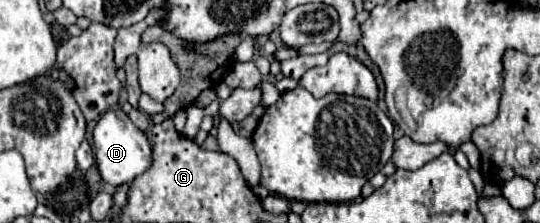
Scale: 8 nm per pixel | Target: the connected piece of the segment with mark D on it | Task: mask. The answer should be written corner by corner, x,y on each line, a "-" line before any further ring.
120,108
108,110
98,120
92,142
94,142
94,156
96,156
96,166
100,170
100,176
112,188
130,184
134,178
142,176
152,164
152,148
146,134
140,128
136,128

